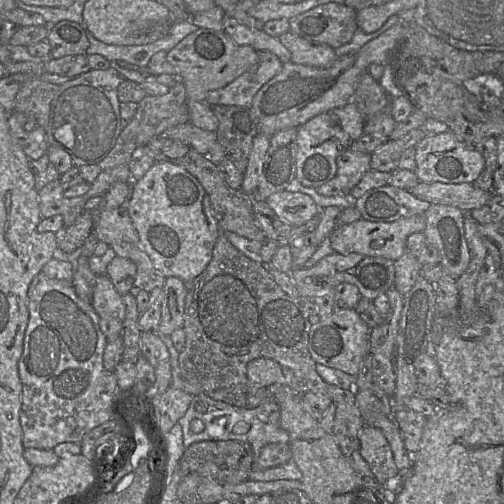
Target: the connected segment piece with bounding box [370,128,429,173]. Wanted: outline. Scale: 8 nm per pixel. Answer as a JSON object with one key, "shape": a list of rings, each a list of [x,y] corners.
{"shape":[[[418,128],[411,130],[402,138],[396,140],[388,139],[384,141],[382,145],[370,155],[371,169],[392,173],[398,169],[402,153],[410,147],[415,147],[418,142],[428,135],[429,133],[426,130]]]}

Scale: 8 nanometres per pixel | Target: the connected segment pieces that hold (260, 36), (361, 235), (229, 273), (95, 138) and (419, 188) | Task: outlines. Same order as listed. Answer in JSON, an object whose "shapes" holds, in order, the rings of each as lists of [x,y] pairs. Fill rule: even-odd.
{"shapes":[[[[225,15],[223,31],[238,45],[248,45],[257,52],[269,51],[276,55],[282,63],[291,61],[290,51],[278,40],[264,30],[249,28],[235,18]]],[[[424,215],[401,218],[394,222],[372,222],[363,218],[349,224],[338,225],[329,235],[330,243],[336,253],[347,255],[361,253],[367,256],[383,257],[393,261],[399,259],[407,250],[407,239],[413,233],[424,232]]],[[[223,232],[218,236],[212,259],[205,270],[191,281],[185,282],[186,298],[184,305],[183,328],[177,328],[171,335],[171,341],[179,351],[181,375],[190,383],[200,385],[203,393],[210,398],[227,404],[255,409],[267,401],[275,401],[269,387],[256,385],[247,375],[247,365],[258,358],[276,361],[282,371],[283,384],[298,393],[307,392],[327,394],[336,405],[332,435],[350,466],[360,475],[376,480],[369,464],[361,455],[359,431],[366,425],[356,403],[356,391],[345,390],[325,382],[316,371],[316,362],[308,349],[308,337],[311,328],[309,315],[303,310],[303,298],[288,295],[268,272],[266,264],[256,262],[227,239]]],[[[112,67],[90,69],[59,85],[50,106],[46,126],[50,146],[66,151],[73,166],[99,164],[113,149],[122,131],[117,88],[124,78]]],[[[419,182],[407,191],[430,204],[458,207],[465,213],[483,207],[494,194],[493,191],[483,191],[471,183]]]]}

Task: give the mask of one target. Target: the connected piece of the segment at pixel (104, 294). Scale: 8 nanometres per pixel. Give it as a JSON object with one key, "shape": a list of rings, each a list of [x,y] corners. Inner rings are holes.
{"shape":[[[98,275],[91,304],[99,317],[99,327],[107,338],[114,341],[122,338],[125,305],[107,275]]]}

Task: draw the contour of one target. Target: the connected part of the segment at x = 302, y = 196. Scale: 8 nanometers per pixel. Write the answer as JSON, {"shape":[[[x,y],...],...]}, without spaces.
{"shape":[[[283,190],[271,194],[266,202],[282,220],[292,226],[305,224],[321,211],[309,195],[301,192]]]}

